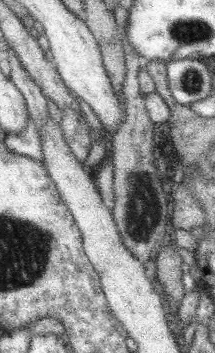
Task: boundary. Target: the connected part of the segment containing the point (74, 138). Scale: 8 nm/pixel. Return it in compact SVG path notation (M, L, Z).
M71 106L61 108L60 114L60 128L65 142L75 160L83 162L88 155L92 143L89 135L90 128L87 126L87 122Z

